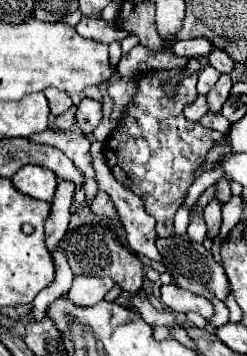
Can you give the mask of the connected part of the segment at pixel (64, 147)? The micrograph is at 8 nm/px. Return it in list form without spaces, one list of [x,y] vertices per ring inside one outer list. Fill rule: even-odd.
[[[47,129],[39,135],[35,135],[37,143],[47,143],[51,147],[61,149],[85,175],[85,205],[91,207],[91,201],[95,199],[97,193],[97,183],[95,183],[95,171],[91,167],[91,155],[89,155],[89,139],[79,133],[79,131],[59,131],[59,129]]]

